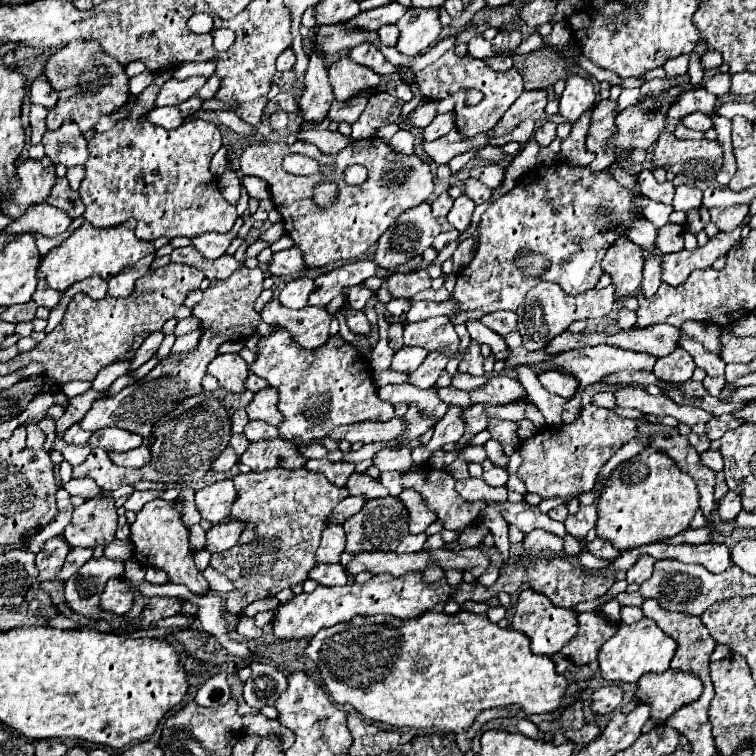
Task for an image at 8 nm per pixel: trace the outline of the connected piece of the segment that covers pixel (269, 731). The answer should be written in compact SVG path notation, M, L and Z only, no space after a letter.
M263 714L243 716L243 730L247 734L259 734L259 736L275 736L275 738L279 738L281 752L289 750L291 744L295 742L295 736L285 726L281 726L279 720L269 720Z

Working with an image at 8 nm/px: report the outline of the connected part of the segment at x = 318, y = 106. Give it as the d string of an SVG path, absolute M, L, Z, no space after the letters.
M311 54L309 68L305 72L305 92L299 100L303 124L319 124L321 120L325 120L331 102L333 90L327 78L325 56Z

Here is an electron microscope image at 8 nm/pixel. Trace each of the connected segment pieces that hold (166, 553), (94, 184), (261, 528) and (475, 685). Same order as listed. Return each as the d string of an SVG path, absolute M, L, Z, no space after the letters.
M151 500L137 512L137 520L131 524L131 542L133 542L133 556L143 566L161 568L167 572L171 584L183 584L193 594L207 594L209 584L201 576L199 568L193 562L193 550L189 548L189 530L181 522L181 514L177 512L175 502L167 500Z
M123 118L111 130L95 134L89 142L89 158L85 162L85 178L79 196L85 204L83 218L95 228L119 226L131 218L137 220L137 238L155 240L159 236L195 238L203 232L225 234L237 220L237 210L219 192L217 178L209 172L213 154L221 148L221 132L205 120L187 120L183 128L165 130L151 124L147 118Z
M273 468L267 472L237 474L233 484L237 488L237 500L231 518L247 520L247 532L243 532L235 548L213 554L211 566L235 584L235 590L229 592L225 600L229 614L239 616L251 602L275 596L283 588L307 580L309 570L317 564L315 552L321 532L327 528L327 516L349 492L347 488L331 484L321 472L311 472L307 468Z
M425 612L421 614L421 618L415 618L415 620L399 620L395 616L355 616L353 620L349 622L343 622L343 624L337 624L337 626L331 626L331 628L323 628L319 630L311 640L309 640L309 646L305 648L305 656L311 658L325 684L327 684L327 690L331 692L333 700L337 704L345 704L345 706L351 706L355 708L357 712L361 712L365 718L369 720L375 720L375 722L383 722L383 724L389 724L393 728L421 728L421 730L433 730L433 732L443 732L443 734L461 734L463 730L469 730L469 726L473 724L475 716L487 708L505 708L505 706L517 706L521 708L523 712L527 714L547 714L547 712L555 712L561 704L561 698L567 690L567 682L561 674L555 672L555 664L551 658L547 656L537 656L529 650L529 640L521 634L521 632L515 632L513 628L499 628L497 624L489 622L489 618L485 614L473 614L473 612L457 612L457 614L445 614L445 612Z

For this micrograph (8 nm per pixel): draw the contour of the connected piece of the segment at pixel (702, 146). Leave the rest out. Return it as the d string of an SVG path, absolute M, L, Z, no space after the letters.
M665 132L655 144L653 162L657 168L683 174L691 180L715 180L723 166L723 148L717 140L679 140Z

